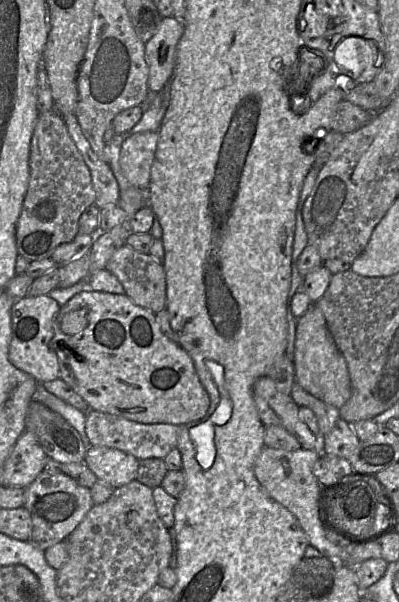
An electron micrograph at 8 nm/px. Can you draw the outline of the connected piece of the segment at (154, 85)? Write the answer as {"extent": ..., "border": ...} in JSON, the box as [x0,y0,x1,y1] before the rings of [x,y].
{"extent":[145,17,183,93],"border":[[[164,17],[155,35],[145,43],[149,93],[160,93],[171,79],[177,45],[183,33],[183,23],[174,17]]]}

